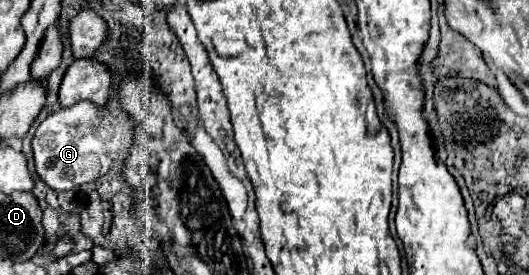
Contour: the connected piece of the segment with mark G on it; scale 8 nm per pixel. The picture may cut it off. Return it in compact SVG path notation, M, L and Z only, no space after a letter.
M80 101L68 109L48 115L36 129L32 153L38 177L54 191L70 191L102 177L116 159L122 145L132 141L132 121L124 115L108 113L90 101Z

